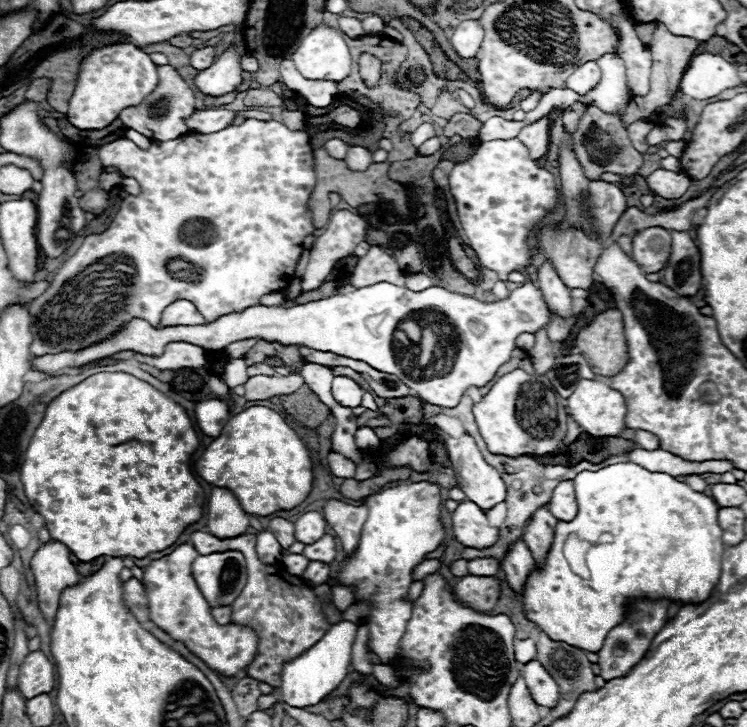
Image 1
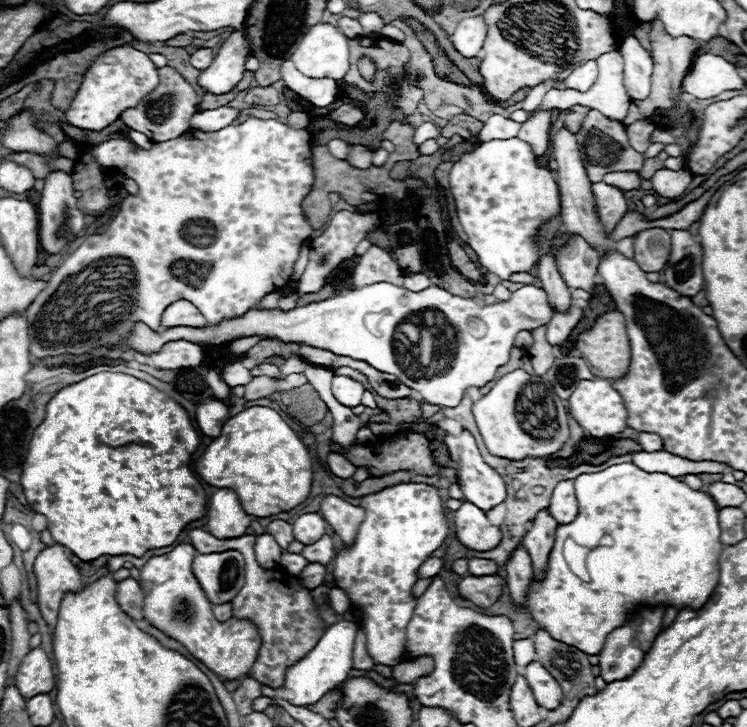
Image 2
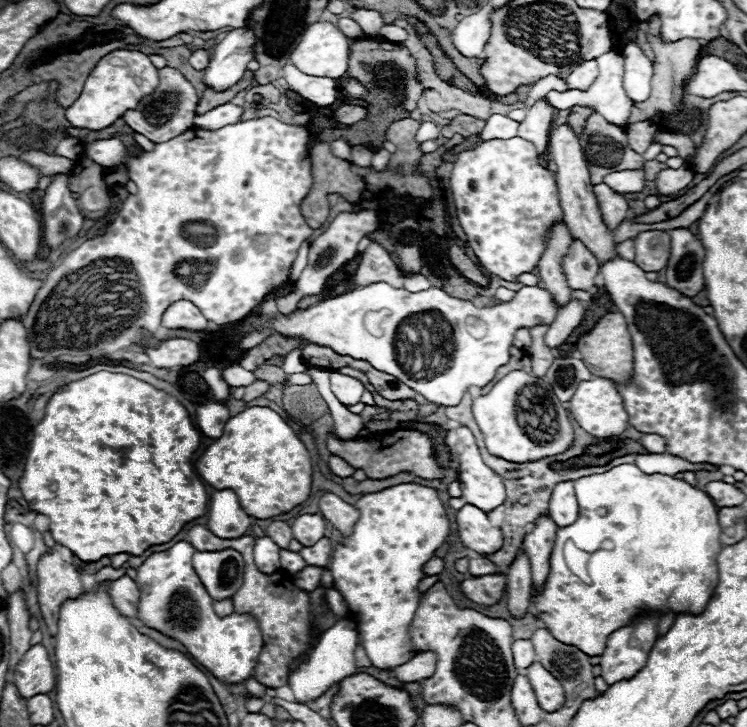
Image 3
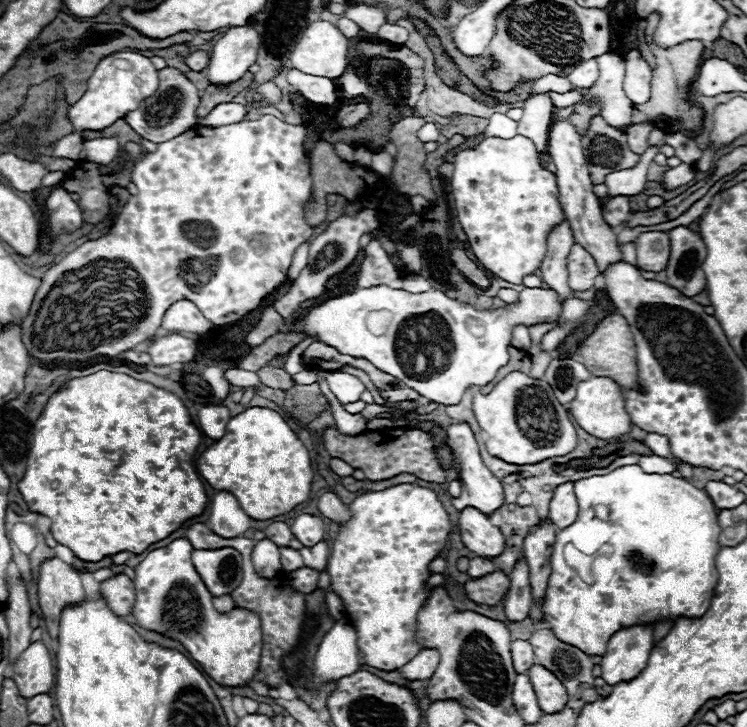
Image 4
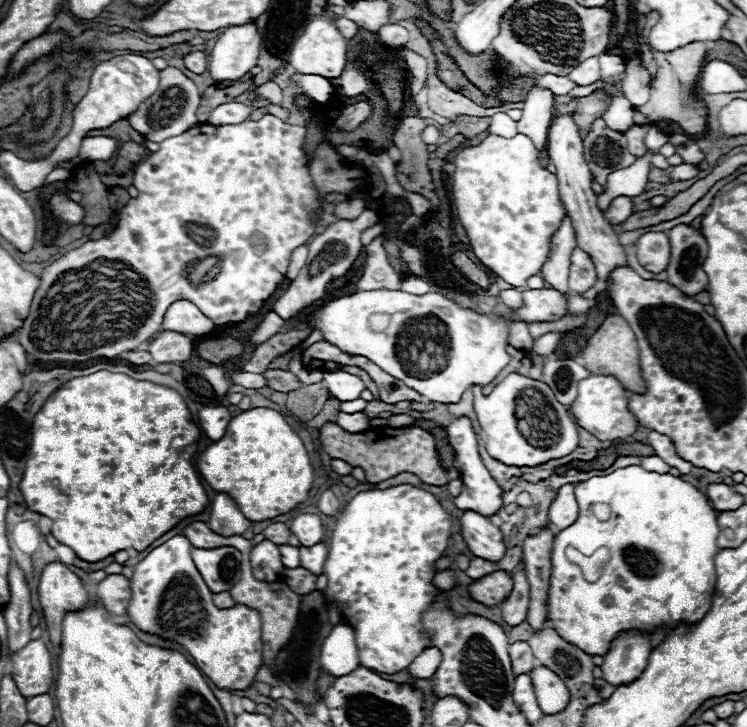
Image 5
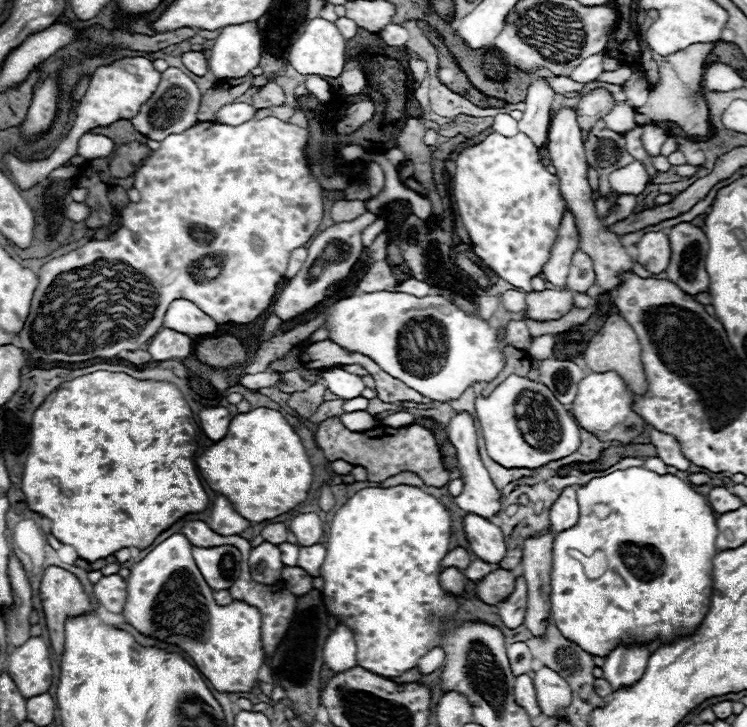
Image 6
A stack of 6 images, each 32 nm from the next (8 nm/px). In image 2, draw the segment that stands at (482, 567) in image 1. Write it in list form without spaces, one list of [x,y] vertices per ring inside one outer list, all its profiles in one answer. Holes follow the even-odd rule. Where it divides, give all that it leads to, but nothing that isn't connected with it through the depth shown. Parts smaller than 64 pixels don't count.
[[[470,558],[468,572],[470,574],[496,574],[498,566],[496,566],[496,562],[486,560],[486,558]]]

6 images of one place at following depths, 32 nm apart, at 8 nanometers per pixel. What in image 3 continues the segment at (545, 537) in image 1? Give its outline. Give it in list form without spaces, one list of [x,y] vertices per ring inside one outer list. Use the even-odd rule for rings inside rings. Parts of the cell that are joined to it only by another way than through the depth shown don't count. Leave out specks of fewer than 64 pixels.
[[[540,516],[534,530],[524,536],[522,550],[526,552],[530,560],[532,570],[532,588],[534,592],[540,592],[546,584],[548,572],[550,572],[550,552],[556,538],[556,524],[548,516]]]

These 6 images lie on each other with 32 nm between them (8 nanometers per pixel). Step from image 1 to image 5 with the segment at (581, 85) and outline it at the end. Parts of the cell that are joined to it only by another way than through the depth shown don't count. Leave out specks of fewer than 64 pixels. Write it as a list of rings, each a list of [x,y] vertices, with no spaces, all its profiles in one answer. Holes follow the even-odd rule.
[[[592,56],[592,58],[586,58],[584,62],[580,62],[580,66],[576,66],[576,70],[572,70],[572,74],[568,78],[580,86],[588,86],[588,84],[596,82],[600,78],[598,56]]]

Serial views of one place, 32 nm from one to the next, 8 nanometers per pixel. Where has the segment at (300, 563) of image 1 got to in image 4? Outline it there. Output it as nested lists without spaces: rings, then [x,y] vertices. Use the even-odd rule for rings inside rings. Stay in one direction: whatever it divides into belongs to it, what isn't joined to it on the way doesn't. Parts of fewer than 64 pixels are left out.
[[[280,546],[280,562],[282,562],[284,570],[298,570],[304,566],[300,552],[290,546]]]

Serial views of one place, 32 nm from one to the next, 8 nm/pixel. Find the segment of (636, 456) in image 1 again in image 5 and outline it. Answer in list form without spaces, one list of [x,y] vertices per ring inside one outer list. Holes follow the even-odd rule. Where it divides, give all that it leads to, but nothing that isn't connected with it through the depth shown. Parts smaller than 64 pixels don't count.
[[[658,456],[642,458],[642,466],[644,466],[644,470],[652,470],[652,472],[658,472],[658,474],[668,474],[670,472],[670,466]]]

